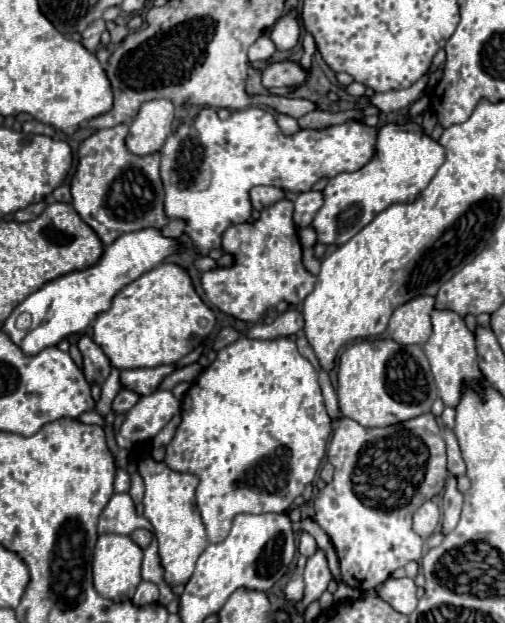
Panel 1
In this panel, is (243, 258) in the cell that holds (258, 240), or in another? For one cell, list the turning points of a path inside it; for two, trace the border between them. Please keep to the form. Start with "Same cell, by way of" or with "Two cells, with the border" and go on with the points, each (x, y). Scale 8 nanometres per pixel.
Same cell, by way of (241, 256)

